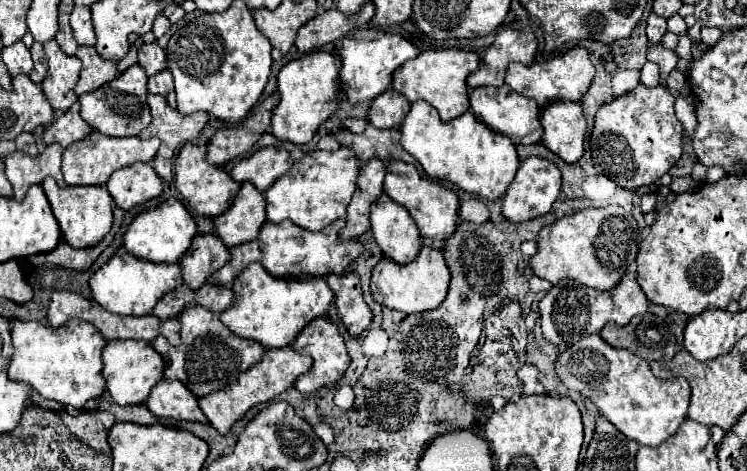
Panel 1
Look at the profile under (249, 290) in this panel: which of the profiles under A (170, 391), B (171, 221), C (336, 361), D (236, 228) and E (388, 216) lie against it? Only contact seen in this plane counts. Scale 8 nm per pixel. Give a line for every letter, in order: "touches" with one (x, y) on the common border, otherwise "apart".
A: apart
B: apart
C: touches (305, 325)
D: apart
E: apart

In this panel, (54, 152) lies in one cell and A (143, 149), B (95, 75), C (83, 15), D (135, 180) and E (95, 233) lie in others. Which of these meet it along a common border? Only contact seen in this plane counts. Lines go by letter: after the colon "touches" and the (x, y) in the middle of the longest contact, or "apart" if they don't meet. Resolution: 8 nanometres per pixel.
A: touches (61, 167)
B: apart
C: apart
D: apart
E: touches (54, 179)

